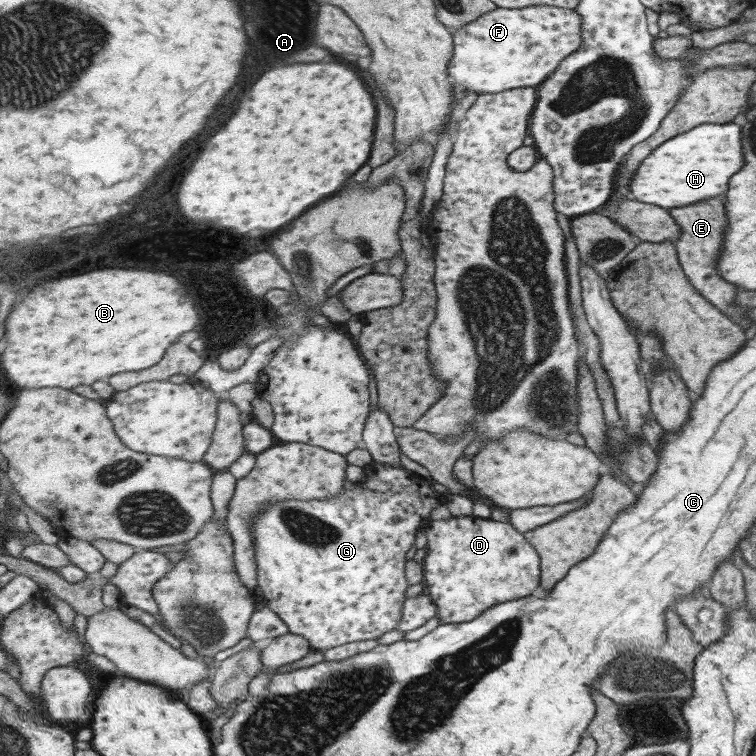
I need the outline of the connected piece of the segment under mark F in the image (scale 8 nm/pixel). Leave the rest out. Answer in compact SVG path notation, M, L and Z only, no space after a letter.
M559 6L499 8L466 27L453 31L454 56L450 76L455 84L478 94L538 87L559 64L582 46L582 16L577 9Z

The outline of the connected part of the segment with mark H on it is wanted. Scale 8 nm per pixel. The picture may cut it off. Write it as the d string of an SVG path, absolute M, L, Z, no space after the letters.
M734 123L699 124L663 141L647 158L643 158L629 182L629 198L664 209L689 206L713 196L725 198L729 176L741 166L740 126Z

